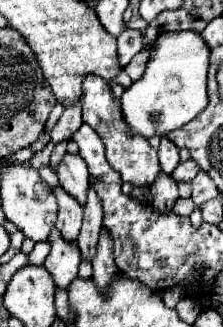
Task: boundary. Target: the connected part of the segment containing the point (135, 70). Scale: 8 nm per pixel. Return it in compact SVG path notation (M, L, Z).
M143 49L141 53L137 53L133 59L131 59L131 63L125 67L125 73L133 79L133 81L137 81L141 75L143 75L143 71L145 71L145 61L149 59L149 51L147 49Z

